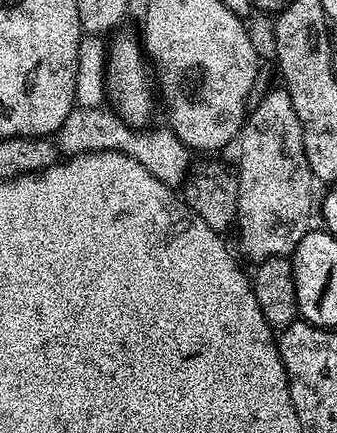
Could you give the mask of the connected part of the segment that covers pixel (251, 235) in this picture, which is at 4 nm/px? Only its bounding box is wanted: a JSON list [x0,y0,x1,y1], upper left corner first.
[234,87,313,263]

